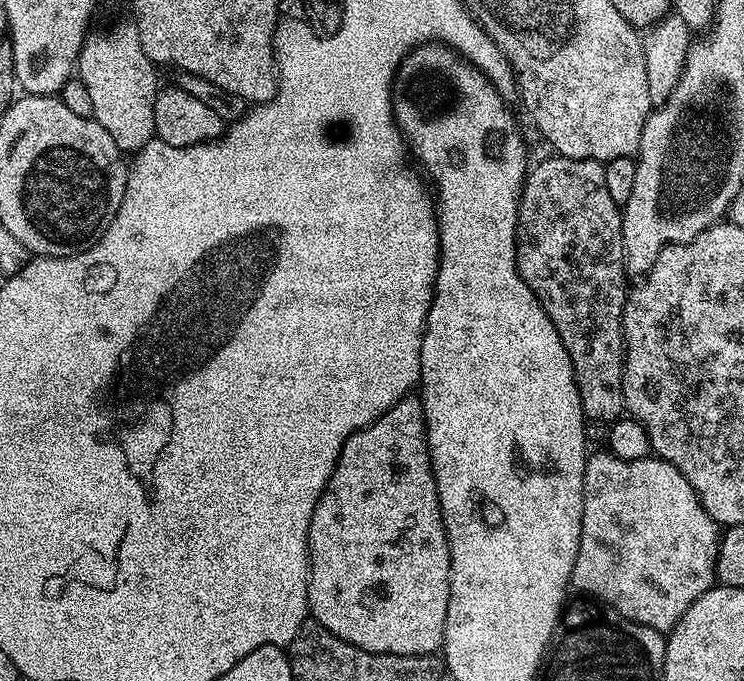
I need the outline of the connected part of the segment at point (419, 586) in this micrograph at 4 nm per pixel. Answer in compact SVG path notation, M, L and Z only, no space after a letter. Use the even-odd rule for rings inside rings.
M419 395L403 396L386 414L382 414L368 428L359 428L342 446L338 462L324 492L314 506L308 527L308 610L311 619L318 621L330 634L350 642L367 652L395 656L426 656L441 651L444 643L446 610L450 606L450 546L444 529L444 519L438 498L438 486L432 473L432 459L428 453L428 431L424 421L424 404Z

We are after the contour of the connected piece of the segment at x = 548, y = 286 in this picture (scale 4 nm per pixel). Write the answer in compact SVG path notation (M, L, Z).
M555 154L549 155L549 160L544 160L540 165L533 167L524 177L524 189L520 191L520 209L518 210L519 222L516 223L516 271L530 286L530 290L538 298L542 310L554 322L554 330L558 330L558 338L562 338L562 346L566 346L566 354L572 359L572 369L576 385L580 391L580 405L584 411L585 421L602 423L610 426L614 421L625 415L624 395L622 394L622 374L624 373L624 304L628 300L630 280L626 275L626 261L624 258L624 239L622 238L622 208L621 205L610 198L604 183L606 174L604 164L598 160L579 160L578 158L566 158Z

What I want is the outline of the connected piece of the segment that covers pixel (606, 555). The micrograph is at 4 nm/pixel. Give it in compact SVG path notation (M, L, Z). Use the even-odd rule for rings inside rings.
M601 450L584 462L582 534L572 567L571 587L577 593L608 604L630 622L667 634L702 594L717 583L718 525L706 514L694 486L670 462L649 454L641 460L618 458Z

